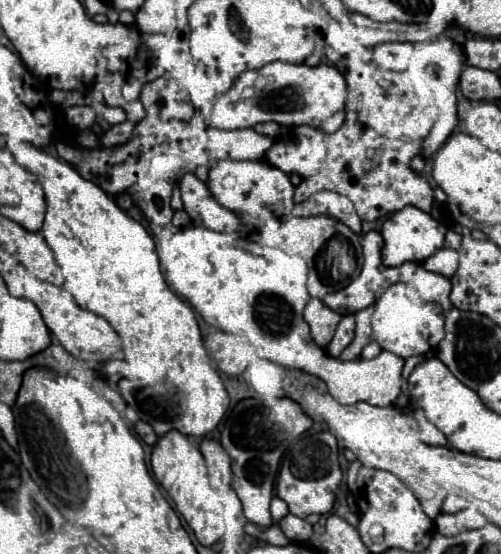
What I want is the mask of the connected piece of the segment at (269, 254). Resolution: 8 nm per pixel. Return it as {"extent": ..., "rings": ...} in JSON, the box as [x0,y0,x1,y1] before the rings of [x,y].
{"extent":[150,227,402,407],"rings":[[[167,227],[162,235],[150,237],[156,245],[160,271],[170,289],[188,299],[208,323],[198,316],[203,341],[212,331],[220,331],[218,329],[242,335],[264,359],[324,379],[330,395],[342,405],[366,401],[370,405],[388,407],[396,403],[402,385],[402,357],[382,351],[370,361],[340,361],[328,357],[310,337],[310,327],[302,319],[302,311],[310,301],[306,291],[308,267],[302,257],[260,245],[244,231],[216,233],[204,227],[177,230]]]}

